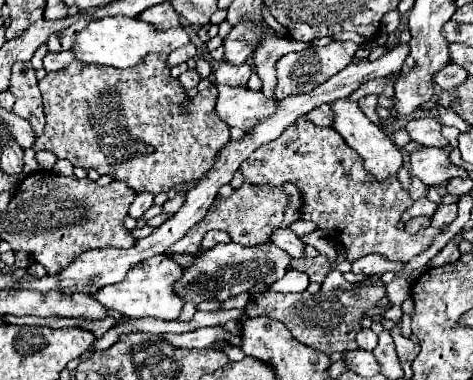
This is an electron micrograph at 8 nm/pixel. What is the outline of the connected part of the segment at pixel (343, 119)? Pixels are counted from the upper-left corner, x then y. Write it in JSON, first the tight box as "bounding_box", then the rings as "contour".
{"bounding_box":[329,98,403,180],"contour":[[[345,98],[345,100],[335,100],[329,104],[331,112],[333,112],[333,128],[343,136],[343,140],[355,150],[359,152],[359,156],[365,160],[365,168],[377,178],[377,180],[385,180],[389,176],[395,176],[399,172],[399,168],[403,166],[403,158],[399,148],[389,140],[389,136],[377,126],[373,124],[357,106],[357,102]]]}

